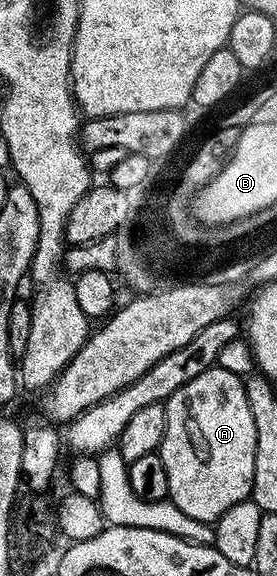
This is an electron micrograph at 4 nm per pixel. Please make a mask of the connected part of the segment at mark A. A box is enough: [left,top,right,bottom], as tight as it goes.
[159,366,255,525]

